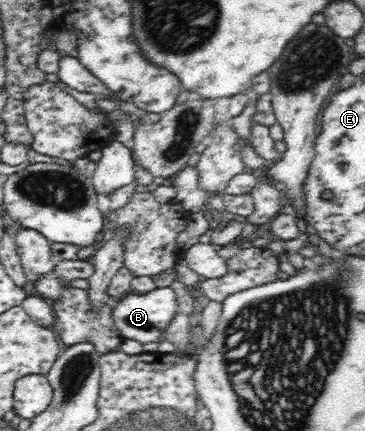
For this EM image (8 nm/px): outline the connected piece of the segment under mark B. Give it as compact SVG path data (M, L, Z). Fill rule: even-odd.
M170 287L155 288L147 294L127 293L113 304L112 321L115 330L123 338L133 338L143 344L153 342L178 312L176 295Z

